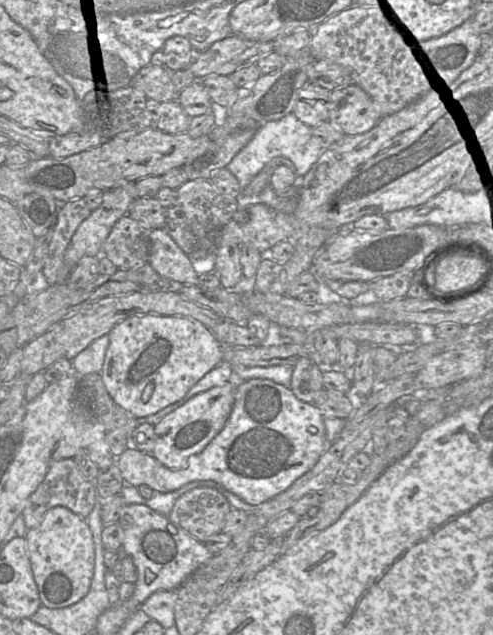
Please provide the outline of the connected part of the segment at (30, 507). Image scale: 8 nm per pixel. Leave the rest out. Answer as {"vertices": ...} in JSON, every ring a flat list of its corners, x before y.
{"vertices":[[74,459,56,460,50,462,44,480,27,499,21,516,28,529,38,526,46,512,57,506,65,507,78,516,86,518,93,511,96,500,95,486,83,476]]}

